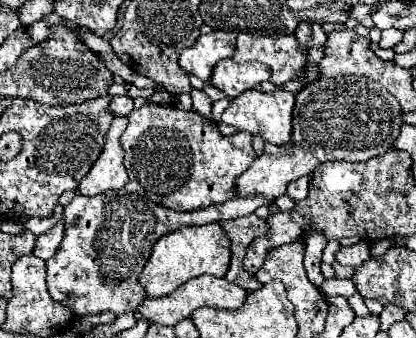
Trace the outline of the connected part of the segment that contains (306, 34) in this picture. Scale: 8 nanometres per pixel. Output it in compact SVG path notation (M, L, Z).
M307 20L299 22L299 26L295 28L295 34L293 36L297 38L299 46L307 46L307 50L321 48L325 44L325 40L327 40L327 36L321 30L321 26L315 24L315 22L307 22Z

